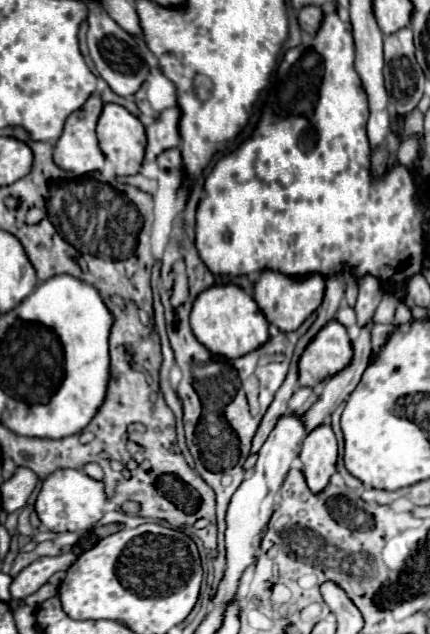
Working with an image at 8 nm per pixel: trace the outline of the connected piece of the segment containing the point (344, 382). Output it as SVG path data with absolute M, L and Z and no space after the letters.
M372 321L366 323L364 327L360 327L358 337L352 339L354 355L352 355L350 363L336 375L330 375L330 377L318 381L318 385L316 385L318 401L304 415L304 425L308 431L312 431L320 423L324 423L324 415L332 413L358 385L364 369L368 367L368 359L372 353L372 347L370 347L370 329L372 327L374 327Z

